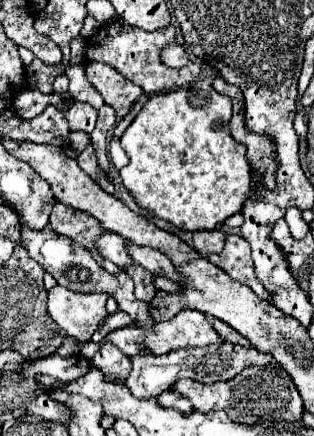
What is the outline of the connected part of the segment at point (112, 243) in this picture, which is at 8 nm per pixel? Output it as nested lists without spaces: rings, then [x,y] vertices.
[[[104,231],[104,235],[98,239],[98,251],[102,257],[110,259],[112,263],[116,263],[120,269],[130,267],[134,261],[130,259],[130,255],[126,253],[126,243],[120,235]]]

